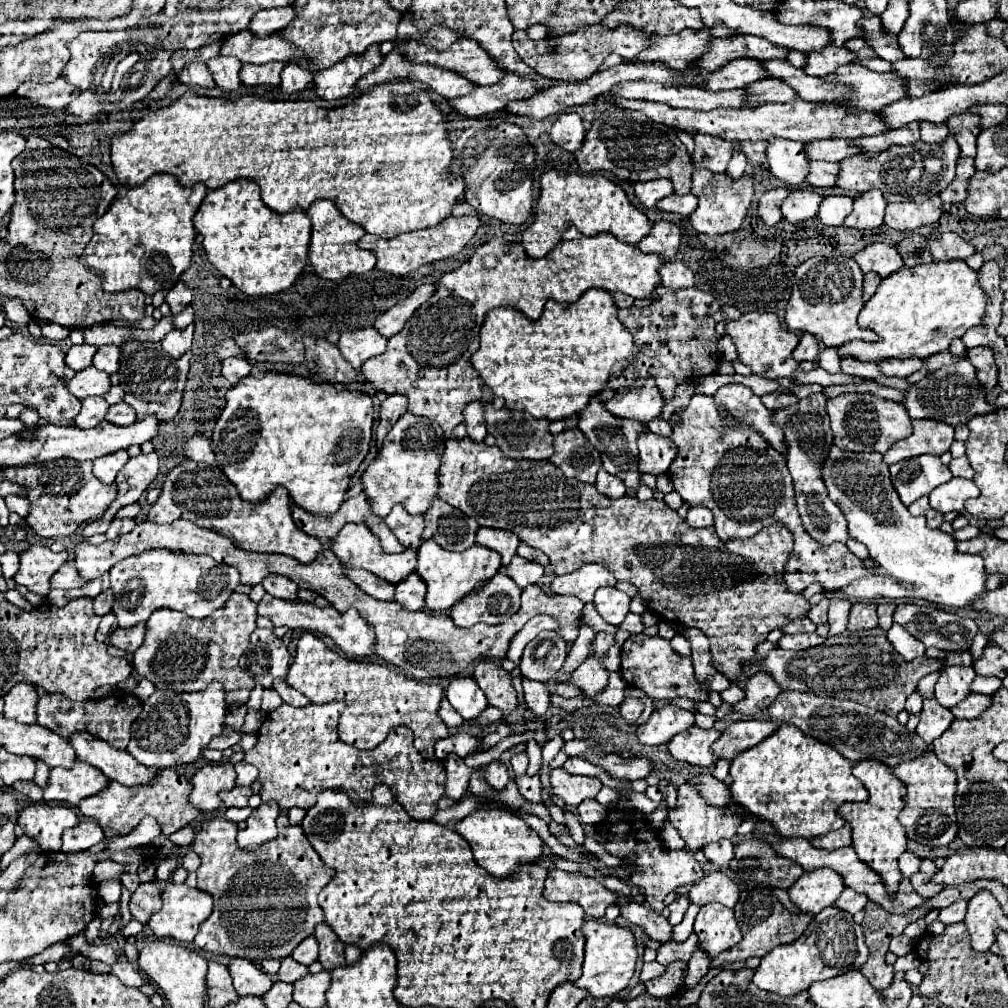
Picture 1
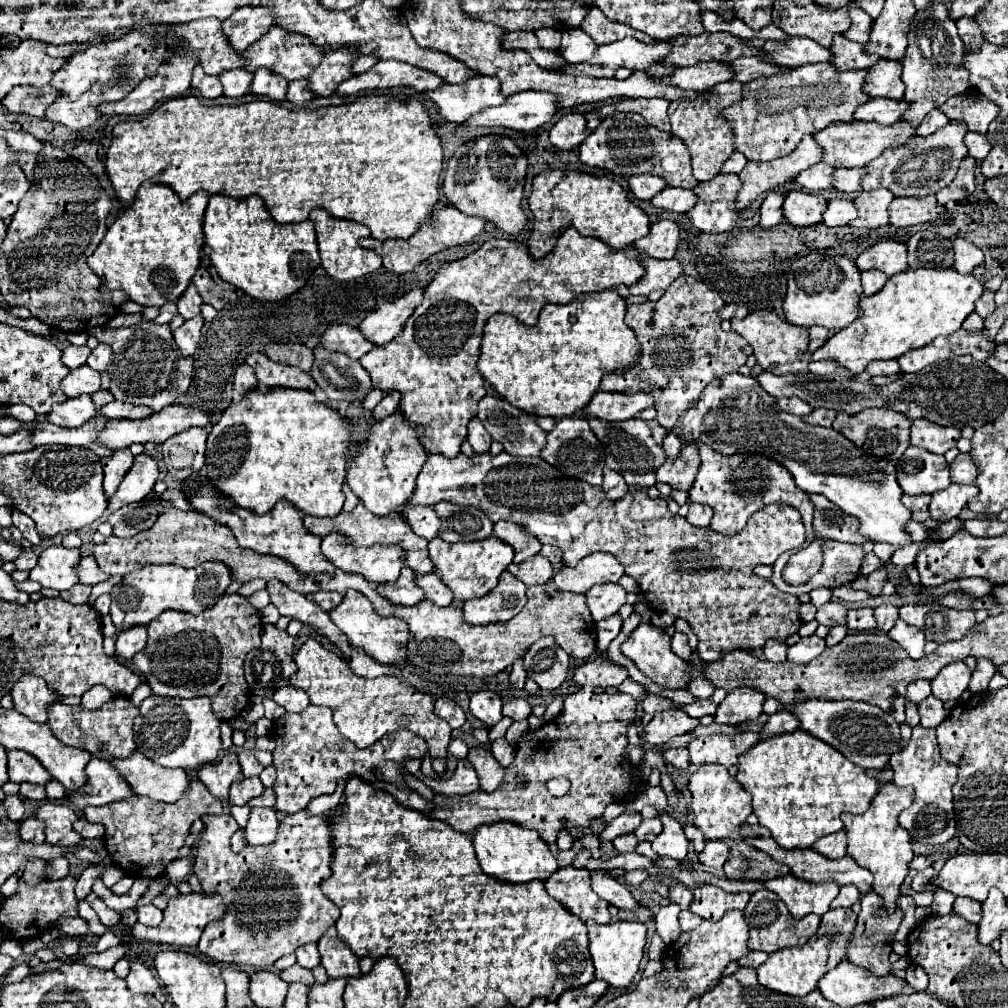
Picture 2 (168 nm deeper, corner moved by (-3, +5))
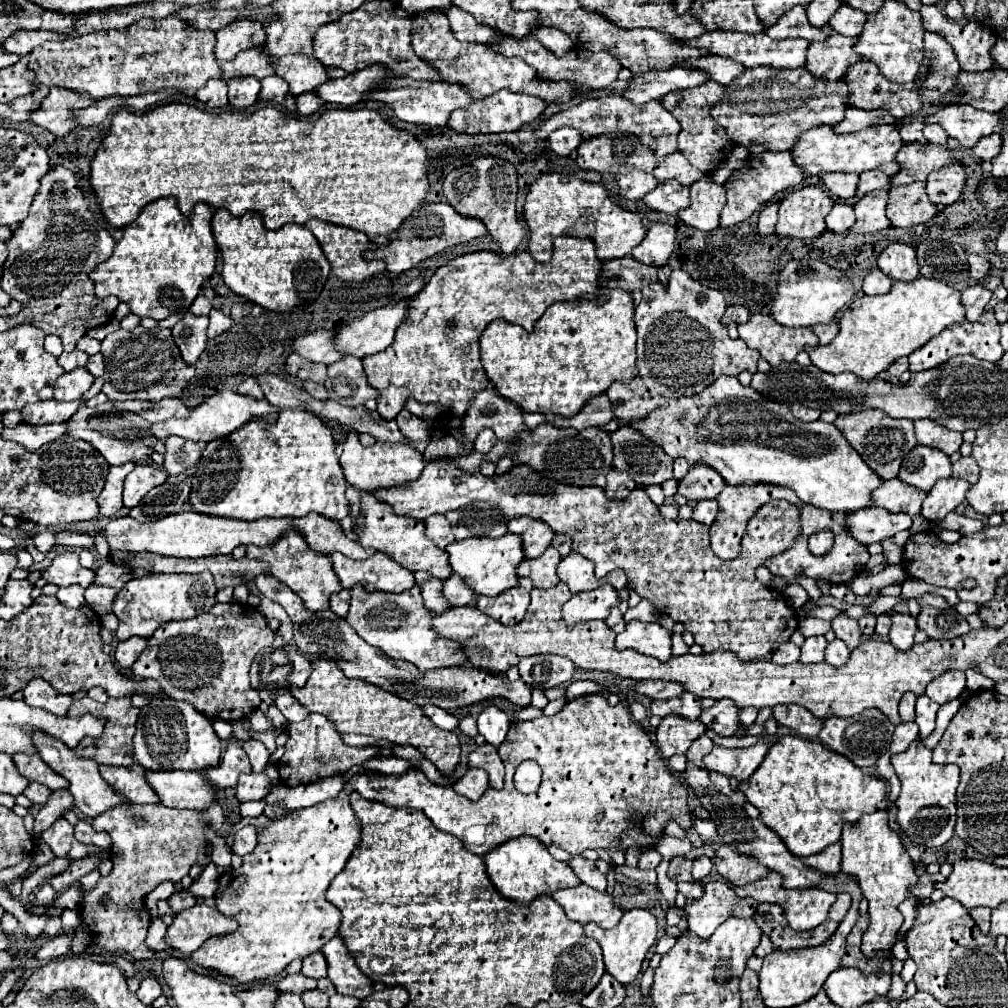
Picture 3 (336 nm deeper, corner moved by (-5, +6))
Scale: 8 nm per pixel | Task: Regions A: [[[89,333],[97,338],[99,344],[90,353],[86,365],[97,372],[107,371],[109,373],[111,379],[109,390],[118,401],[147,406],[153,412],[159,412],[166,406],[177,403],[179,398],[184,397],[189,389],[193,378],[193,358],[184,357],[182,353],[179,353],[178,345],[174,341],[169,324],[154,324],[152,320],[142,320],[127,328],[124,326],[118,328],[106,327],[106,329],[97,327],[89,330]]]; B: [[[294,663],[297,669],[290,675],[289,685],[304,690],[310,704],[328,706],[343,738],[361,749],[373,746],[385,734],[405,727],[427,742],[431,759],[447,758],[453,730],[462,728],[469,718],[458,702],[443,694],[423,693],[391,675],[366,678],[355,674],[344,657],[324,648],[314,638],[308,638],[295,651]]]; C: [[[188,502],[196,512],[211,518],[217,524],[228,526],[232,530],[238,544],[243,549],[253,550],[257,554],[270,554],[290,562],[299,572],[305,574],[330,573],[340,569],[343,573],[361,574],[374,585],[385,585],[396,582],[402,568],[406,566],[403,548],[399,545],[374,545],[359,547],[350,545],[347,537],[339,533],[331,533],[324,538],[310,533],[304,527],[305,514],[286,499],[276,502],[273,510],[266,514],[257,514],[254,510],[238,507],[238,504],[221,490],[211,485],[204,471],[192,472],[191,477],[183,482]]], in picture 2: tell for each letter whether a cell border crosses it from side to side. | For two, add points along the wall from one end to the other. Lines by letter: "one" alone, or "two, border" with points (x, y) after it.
A: two, border (99, 343), (106, 343), (112, 352), (111, 362), (107, 370)
B: two, border (435, 696), (433, 711), (453, 729)
C: two, border (322, 538), (320, 544), (321, 553), (336, 569)

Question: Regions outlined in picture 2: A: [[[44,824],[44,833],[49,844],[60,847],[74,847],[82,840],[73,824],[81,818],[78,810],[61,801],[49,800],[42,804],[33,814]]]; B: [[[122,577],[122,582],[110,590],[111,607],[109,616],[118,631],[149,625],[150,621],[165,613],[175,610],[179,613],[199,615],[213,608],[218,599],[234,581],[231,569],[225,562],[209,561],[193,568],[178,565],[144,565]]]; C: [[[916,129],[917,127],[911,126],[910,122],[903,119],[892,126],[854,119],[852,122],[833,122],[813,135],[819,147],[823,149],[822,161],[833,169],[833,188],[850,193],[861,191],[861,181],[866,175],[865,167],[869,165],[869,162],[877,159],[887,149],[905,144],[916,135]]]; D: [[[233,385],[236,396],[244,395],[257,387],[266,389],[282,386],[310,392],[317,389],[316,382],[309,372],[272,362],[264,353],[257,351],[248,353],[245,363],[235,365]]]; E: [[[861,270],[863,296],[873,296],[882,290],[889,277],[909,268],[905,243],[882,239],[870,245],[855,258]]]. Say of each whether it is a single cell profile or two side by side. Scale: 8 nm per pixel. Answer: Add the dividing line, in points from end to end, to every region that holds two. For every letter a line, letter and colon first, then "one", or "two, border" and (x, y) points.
A: one
B: one
C: two, border (864, 167), (856, 166), (833, 169)
D: two, border (245, 363), (253, 370), (260, 386)
E: two, border (861, 271), (876, 268), (883, 271), (888, 277)

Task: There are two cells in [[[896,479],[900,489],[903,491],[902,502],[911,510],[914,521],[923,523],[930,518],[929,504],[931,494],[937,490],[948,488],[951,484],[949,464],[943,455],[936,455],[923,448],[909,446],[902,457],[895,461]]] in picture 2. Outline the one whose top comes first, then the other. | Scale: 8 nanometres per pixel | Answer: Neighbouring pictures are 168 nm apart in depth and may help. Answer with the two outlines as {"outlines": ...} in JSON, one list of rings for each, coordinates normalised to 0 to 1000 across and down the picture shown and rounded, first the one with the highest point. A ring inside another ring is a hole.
{"outlines":[[[[902,442],[888,460],[889,475],[896,490],[924,491],[943,480],[941,460],[936,451]]],[[[914,490],[914,491],[895,491],[895,498],[897,502],[904,506],[904,512],[907,517],[911,519],[916,519],[923,514],[922,500],[924,498],[924,491]]]]}

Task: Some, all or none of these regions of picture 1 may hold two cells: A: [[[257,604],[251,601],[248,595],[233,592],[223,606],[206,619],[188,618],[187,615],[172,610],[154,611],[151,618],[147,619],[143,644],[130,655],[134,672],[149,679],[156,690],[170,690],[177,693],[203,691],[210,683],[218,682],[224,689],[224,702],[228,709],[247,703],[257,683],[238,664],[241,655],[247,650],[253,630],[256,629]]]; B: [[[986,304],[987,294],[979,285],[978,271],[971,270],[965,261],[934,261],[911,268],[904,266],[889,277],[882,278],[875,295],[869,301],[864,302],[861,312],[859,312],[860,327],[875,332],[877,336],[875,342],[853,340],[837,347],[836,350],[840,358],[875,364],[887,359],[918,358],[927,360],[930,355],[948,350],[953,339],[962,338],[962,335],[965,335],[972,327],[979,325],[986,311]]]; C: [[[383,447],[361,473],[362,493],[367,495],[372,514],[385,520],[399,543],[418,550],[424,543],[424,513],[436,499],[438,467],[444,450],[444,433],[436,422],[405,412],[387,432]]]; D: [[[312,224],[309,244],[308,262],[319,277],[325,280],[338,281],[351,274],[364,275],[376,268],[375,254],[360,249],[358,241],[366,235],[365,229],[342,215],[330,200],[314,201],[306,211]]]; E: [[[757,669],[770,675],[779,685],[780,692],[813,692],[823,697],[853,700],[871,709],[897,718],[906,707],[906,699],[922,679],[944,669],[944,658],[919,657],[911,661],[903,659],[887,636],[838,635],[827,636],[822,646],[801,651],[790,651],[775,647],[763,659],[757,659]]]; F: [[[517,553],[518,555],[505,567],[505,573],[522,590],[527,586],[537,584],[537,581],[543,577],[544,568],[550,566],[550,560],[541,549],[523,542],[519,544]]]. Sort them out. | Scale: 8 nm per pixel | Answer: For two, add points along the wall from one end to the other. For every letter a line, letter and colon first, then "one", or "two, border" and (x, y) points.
A: one
B: one
C: two, border (423, 514), (411, 514), (401, 505), (395, 505), (384, 519)
D: one
E: one
F: two, border (518, 554), (534, 560), (544, 567)

